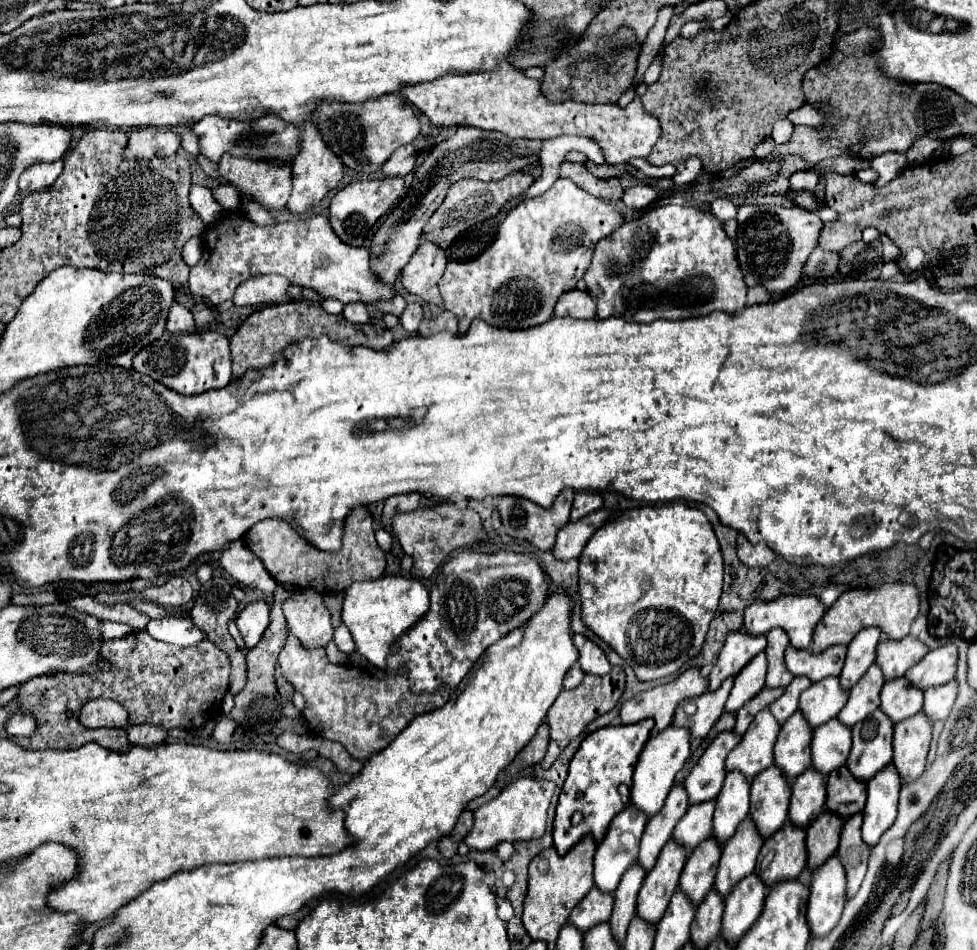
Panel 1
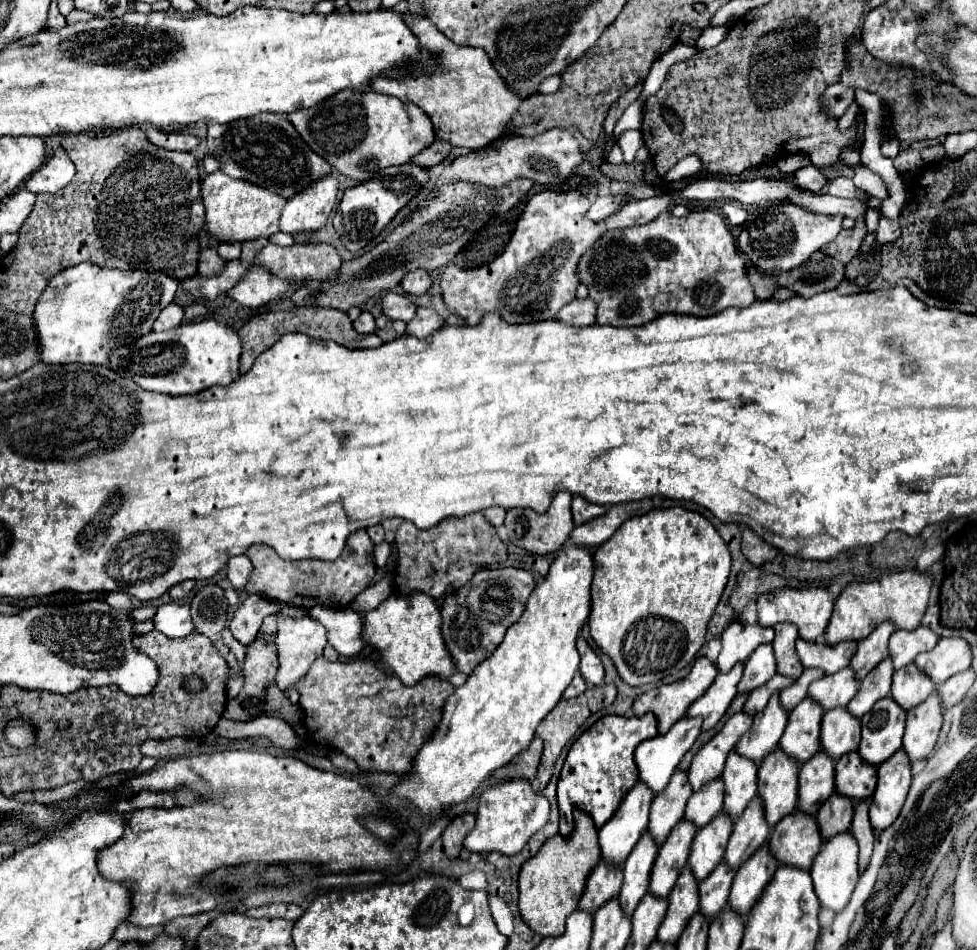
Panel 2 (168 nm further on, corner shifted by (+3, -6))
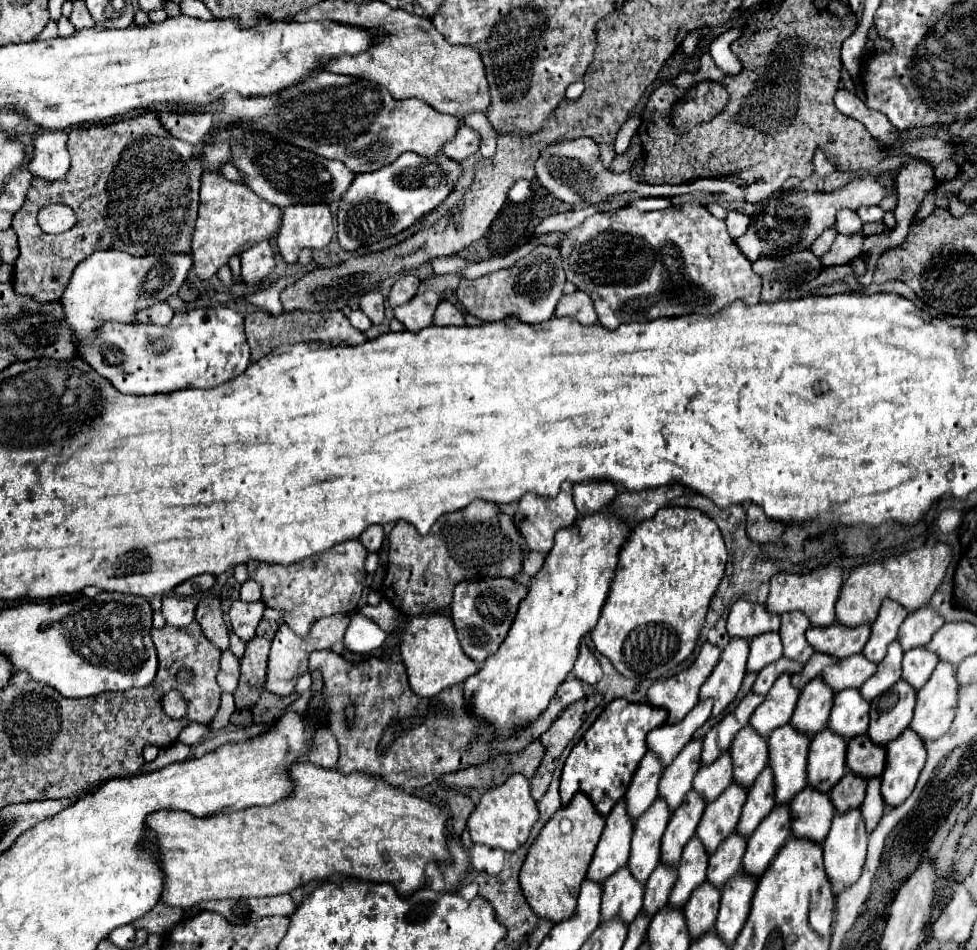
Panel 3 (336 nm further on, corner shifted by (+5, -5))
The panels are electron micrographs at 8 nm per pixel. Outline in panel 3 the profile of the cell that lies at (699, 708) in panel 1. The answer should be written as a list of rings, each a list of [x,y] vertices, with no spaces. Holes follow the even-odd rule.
[[[731,639],[721,651],[721,659],[715,665],[713,673],[701,685],[699,699],[713,699],[713,715],[725,711],[725,707],[735,699],[741,681],[745,677],[745,663],[749,655],[749,641]]]

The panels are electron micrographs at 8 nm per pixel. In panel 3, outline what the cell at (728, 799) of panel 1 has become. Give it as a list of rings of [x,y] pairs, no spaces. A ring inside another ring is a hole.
[[[745,725],[731,745],[731,759],[735,783],[751,787],[769,761],[767,737],[759,735],[751,725]]]

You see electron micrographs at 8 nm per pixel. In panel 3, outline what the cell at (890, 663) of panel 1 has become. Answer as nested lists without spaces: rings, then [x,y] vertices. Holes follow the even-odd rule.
[[[923,607],[907,615],[899,629],[899,643],[903,651],[909,651],[913,647],[923,647],[931,641],[935,631],[945,623],[945,619],[933,609],[933,607]]]

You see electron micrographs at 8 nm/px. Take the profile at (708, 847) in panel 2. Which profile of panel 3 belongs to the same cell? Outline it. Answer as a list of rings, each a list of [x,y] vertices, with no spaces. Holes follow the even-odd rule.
[[[729,785],[721,797],[707,803],[705,813],[697,827],[697,837],[703,841],[705,849],[713,853],[721,841],[735,831],[743,803],[747,799],[747,789],[737,789],[737,785]]]

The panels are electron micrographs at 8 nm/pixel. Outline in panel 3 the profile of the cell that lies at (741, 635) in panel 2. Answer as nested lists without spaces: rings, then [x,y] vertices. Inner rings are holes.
[[[739,599],[729,611],[727,631],[729,637],[751,639],[767,631],[779,631],[779,623],[781,617],[777,613],[769,613],[763,603]]]

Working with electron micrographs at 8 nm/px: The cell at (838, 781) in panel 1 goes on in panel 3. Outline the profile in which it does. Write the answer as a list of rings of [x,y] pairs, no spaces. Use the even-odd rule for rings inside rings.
[[[853,737],[847,747],[847,767],[865,777],[879,777],[885,769],[885,747],[873,745],[869,737]]]

